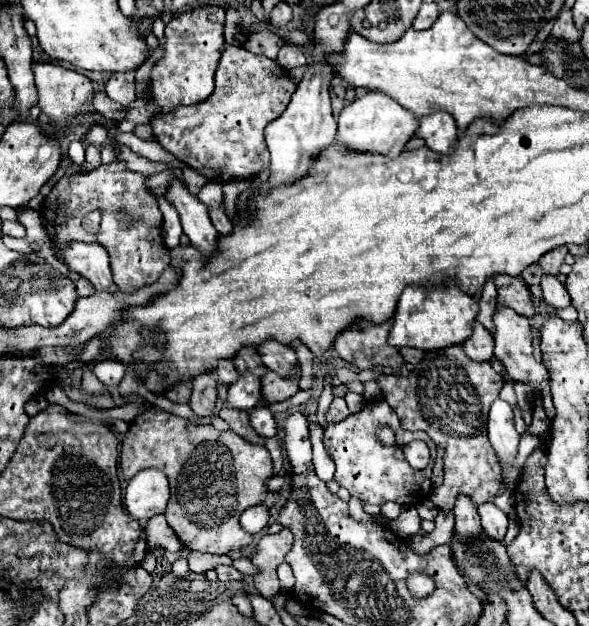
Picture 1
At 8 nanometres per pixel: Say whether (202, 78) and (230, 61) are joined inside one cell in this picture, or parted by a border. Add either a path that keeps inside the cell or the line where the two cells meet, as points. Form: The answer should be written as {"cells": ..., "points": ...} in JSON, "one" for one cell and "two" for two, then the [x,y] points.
{"cells":"two","points":[[160,113],[169,113],[180,106],[192,106],[207,101],[207,98],[214,92],[214,75],[226,45]]}

